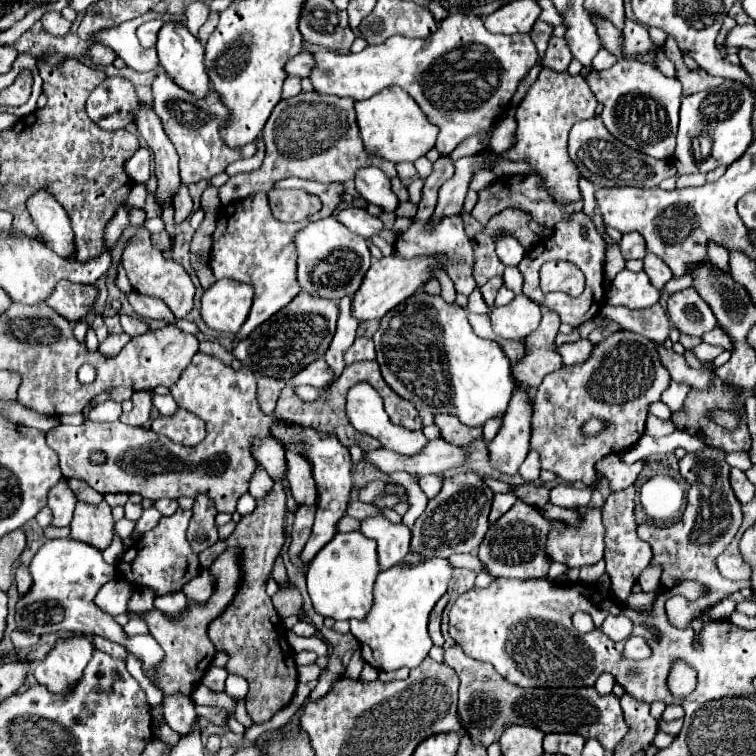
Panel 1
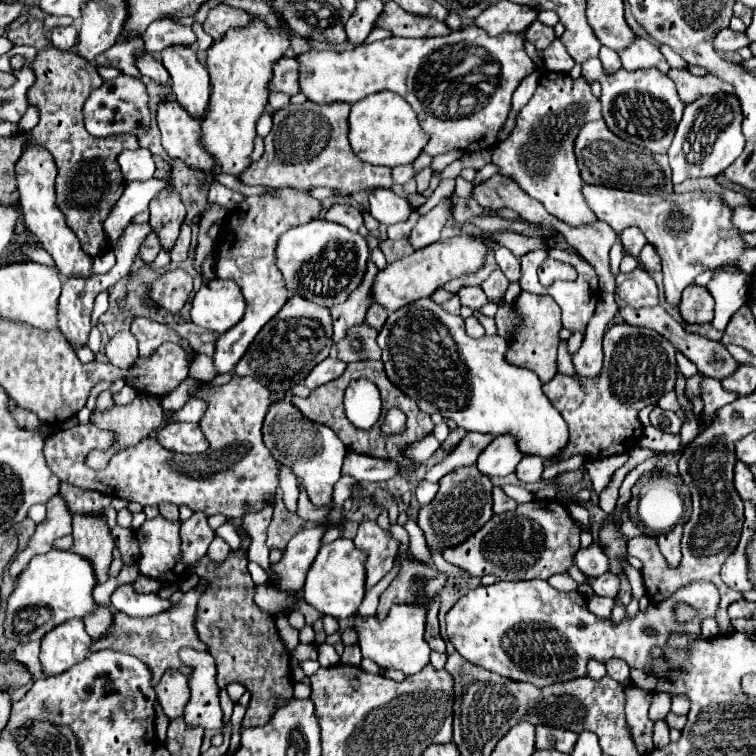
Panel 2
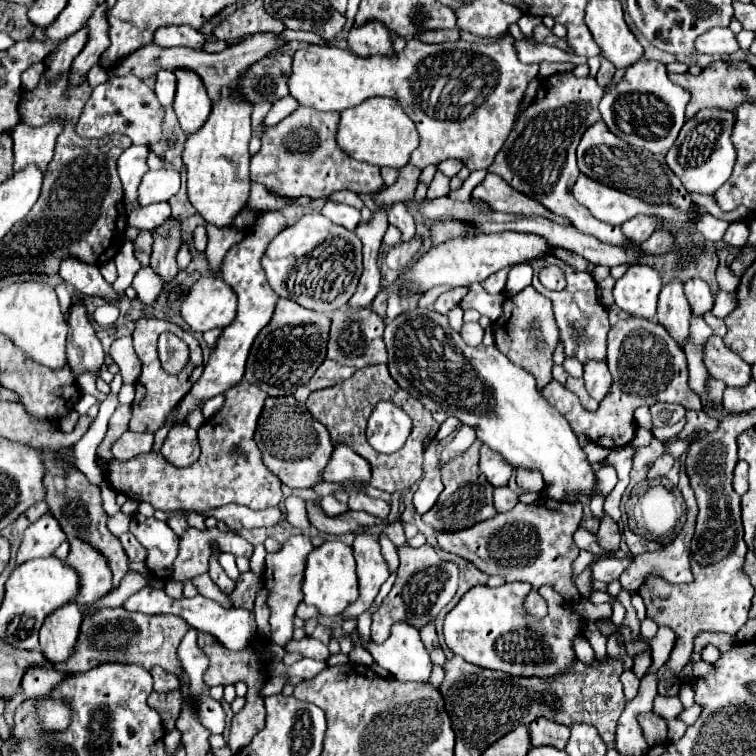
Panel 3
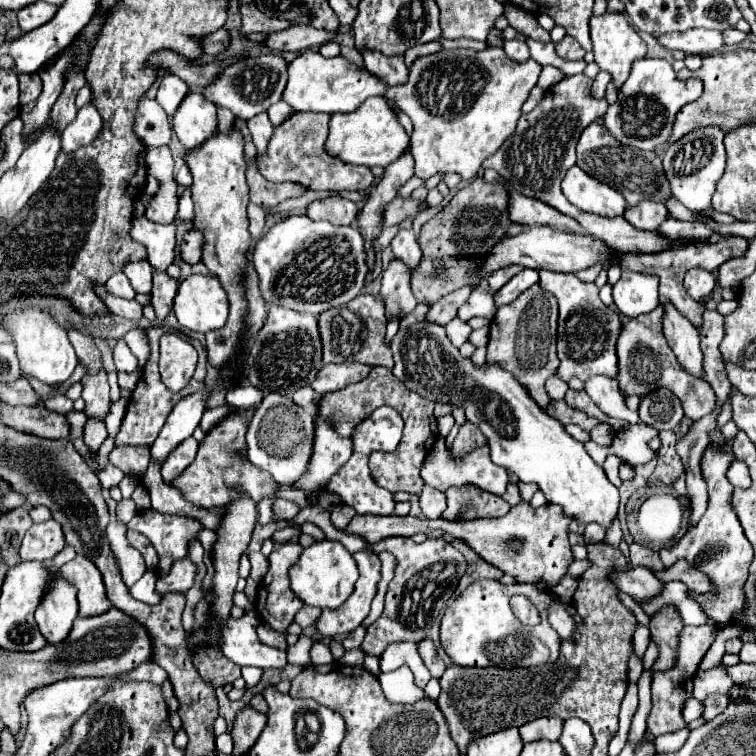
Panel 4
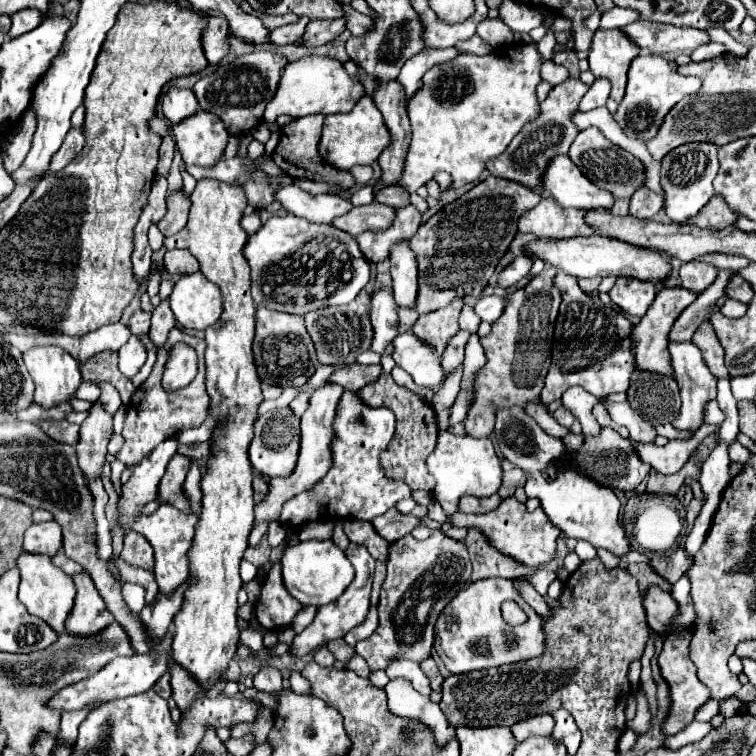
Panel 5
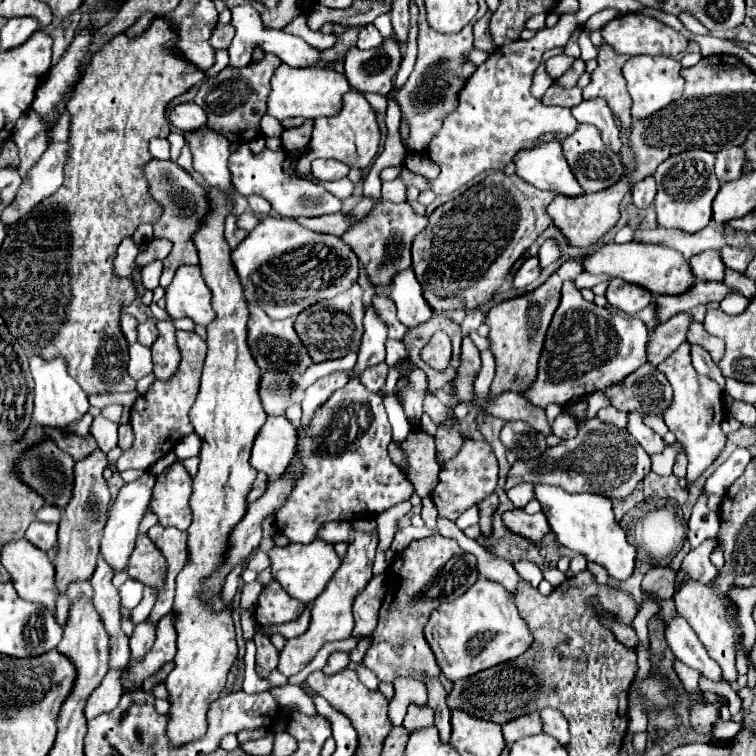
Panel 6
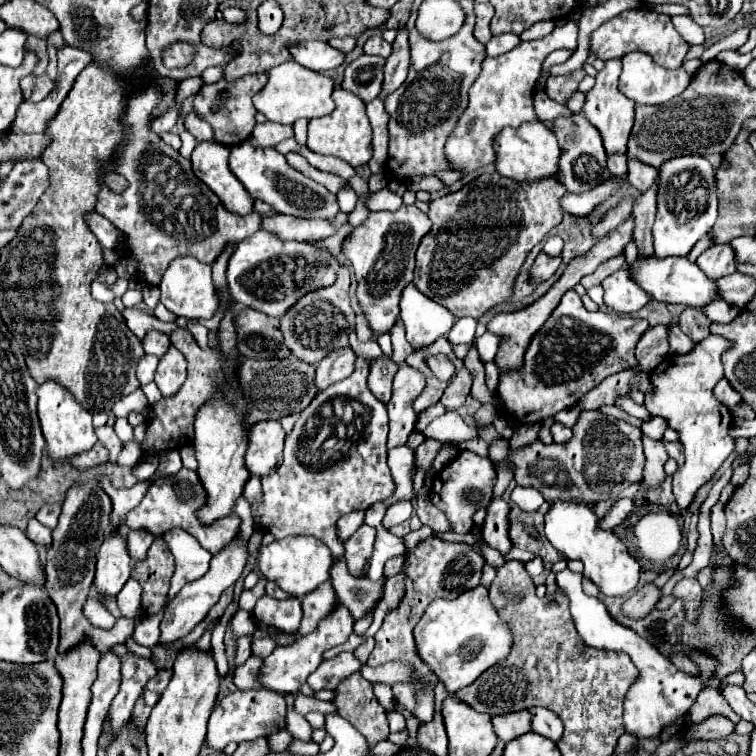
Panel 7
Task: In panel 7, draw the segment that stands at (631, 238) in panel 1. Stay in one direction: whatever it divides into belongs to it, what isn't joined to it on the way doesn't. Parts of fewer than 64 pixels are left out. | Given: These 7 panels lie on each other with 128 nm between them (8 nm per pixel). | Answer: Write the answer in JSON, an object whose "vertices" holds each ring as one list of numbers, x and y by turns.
{"vertices":[[630,160,628,162,628,182,640,192,644,194,648,188,652,188,652,184,656,182,658,178,658,170,648,166,648,164,642,164,638,160]]}

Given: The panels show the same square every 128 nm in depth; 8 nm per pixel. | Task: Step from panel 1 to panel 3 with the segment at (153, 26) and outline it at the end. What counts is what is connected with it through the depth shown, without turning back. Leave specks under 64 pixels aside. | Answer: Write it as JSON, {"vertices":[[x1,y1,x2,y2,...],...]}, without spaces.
{"vertices":[[164,26,154,32,154,44,160,48,174,48,174,46,190,46,202,48,204,36,194,30,192,26]]}

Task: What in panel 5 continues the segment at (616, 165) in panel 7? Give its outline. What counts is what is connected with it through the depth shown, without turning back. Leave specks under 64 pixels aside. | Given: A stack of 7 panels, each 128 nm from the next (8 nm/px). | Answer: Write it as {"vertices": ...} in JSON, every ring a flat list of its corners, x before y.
{"vertices":[[594,80,594,84,590,86,590,90,584,94,582,102,580,102,580,112,588,112,596,106,604,106,610,94,610,84,608,80]]}

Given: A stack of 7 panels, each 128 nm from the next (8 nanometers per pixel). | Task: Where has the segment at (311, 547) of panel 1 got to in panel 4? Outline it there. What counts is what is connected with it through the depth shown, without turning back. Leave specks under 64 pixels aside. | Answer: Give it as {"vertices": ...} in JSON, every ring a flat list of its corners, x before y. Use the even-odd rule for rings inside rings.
{"vertices":[[268,394,262,404,256,408,254,418,250,420,246,442,248,442,248,460,270,472,278,484,294,484,308,470,308,460,312,456,314,440,314,416,304,408,296,406,290,398,280,394],[292,542,274,548,268,558,268,574,260,582,256,608,262,620,268,622,280,634,286,634,288,626,294,622,296,612,304,606,304,602,290,590,288,580,288,568,292,568,292,562,300,558,302,550,304,548,300,544]]}

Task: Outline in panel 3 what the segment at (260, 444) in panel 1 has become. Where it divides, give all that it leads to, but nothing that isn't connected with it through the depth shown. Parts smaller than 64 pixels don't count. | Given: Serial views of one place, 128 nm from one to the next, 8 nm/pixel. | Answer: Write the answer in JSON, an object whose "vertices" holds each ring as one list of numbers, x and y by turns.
{"vertices":[[288,496,284,500,284,508,286,508,286,520,292,526,298,526,302,530,310,528,310,522,306,518,306,508,304,508,304,500,298,496]]}

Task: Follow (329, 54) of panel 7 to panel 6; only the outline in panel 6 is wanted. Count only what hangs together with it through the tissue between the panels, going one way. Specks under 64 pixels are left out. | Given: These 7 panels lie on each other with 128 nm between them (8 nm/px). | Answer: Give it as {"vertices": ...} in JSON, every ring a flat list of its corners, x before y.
{"vertices":[[250,4,232,8,232,26,236,28,236,36,234,36,234,40,232,40,230,48,228,48,228,52,230,52,230,66,234,66,234,68,240,68,240,66,248,64,248,62,252,60,252,52,254,52,256,48,262,48,264,52,276,54,284,64,294,66,294,68,312,66,312,62,320,58,320,50,308,46,302,38,284,34,282,30,270,30,270,28,266,28,266,26,262,24,260,14,258,14]]}

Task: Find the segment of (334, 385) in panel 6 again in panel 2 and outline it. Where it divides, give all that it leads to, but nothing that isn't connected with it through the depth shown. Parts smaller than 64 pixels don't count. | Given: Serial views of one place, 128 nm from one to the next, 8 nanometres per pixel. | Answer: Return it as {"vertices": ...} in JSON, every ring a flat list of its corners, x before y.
{"vertices":[[348,452,342,468,342,474,350,474,356,480,372,480,372,482,386,482,398,472,400,464,396,464,394,460,384,460,358,452]]}

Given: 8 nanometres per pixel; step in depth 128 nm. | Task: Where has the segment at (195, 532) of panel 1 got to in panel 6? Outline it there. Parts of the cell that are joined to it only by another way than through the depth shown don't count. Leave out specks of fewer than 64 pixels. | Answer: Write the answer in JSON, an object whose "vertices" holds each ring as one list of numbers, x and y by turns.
{"vertices":[[144,620,136,624,132,636,130,636,130,648,132,648,132,658,142,658,154,644,156,640,156,624]]}

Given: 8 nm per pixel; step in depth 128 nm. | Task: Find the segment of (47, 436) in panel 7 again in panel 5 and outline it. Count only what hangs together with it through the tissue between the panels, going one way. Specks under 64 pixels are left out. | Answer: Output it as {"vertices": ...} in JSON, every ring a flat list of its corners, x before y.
{"vertices":[[34,346,22,354,24,364,36,384,34,402,50,408,74,398,82,376,78,362,60,346]]}

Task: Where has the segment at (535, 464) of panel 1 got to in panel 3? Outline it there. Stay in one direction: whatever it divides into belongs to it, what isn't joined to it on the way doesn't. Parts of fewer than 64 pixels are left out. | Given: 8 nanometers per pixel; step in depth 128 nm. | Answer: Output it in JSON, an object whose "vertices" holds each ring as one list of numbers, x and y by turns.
{"vertices":[[520,468,516,470,516,484,522,490,528,490,528,492,540,492,544,488,544,478,540,476,540,472,538,471]]}

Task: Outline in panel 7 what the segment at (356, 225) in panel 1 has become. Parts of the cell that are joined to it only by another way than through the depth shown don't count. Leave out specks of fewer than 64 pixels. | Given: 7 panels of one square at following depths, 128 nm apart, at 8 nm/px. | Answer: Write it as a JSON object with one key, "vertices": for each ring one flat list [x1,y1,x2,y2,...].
{"vertices":[[250,142,236,144,232,146,230,154,230,170,250,192,252,198,268,202,278,214,290,214,298,218,324,218,324,220,334,220,334,216,338,214,336,196,322,184,290,168,286,164,286,158,274,148,254,148]]}

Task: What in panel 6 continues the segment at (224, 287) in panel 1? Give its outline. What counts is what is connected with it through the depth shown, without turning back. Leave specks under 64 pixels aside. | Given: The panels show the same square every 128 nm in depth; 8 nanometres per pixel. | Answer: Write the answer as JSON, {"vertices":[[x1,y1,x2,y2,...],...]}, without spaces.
{"vertices":[[180,266,172,284,166,288,166,312,172,318,190,318,198,326,208,326,214,320,214,310,210,306,212,294,206,288,206,282,198,266]]}

